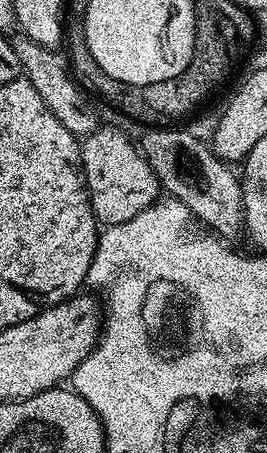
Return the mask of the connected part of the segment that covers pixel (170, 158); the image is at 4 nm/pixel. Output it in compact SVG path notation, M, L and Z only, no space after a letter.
M155 126L155 131L146 131L140 138L142 156L152 165L161 190L167 196L180 200L190 210L191 216L215 236L226 241L230 241L233 235L241 236L244 220L239 172L218 158L207 144L205 147L192 132L164 126Z

